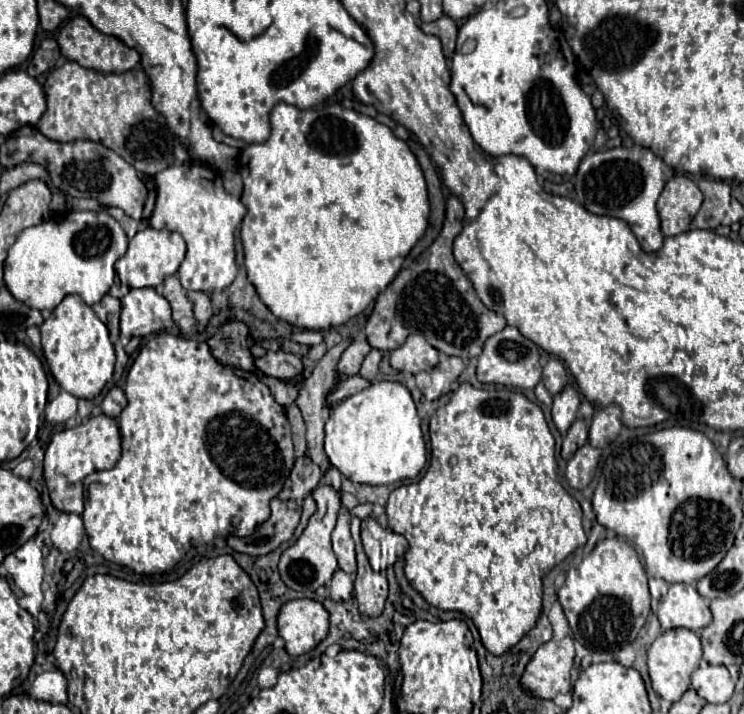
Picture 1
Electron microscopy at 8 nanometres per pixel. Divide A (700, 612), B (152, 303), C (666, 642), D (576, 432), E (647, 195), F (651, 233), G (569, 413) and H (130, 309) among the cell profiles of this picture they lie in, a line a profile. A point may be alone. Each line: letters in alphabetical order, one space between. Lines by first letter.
A
B H
C
D
E F
G

